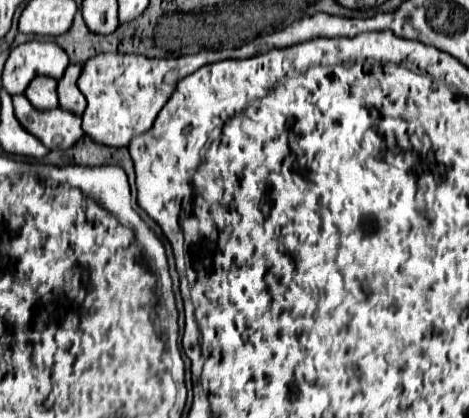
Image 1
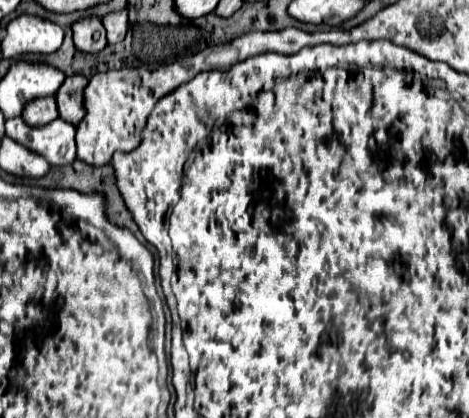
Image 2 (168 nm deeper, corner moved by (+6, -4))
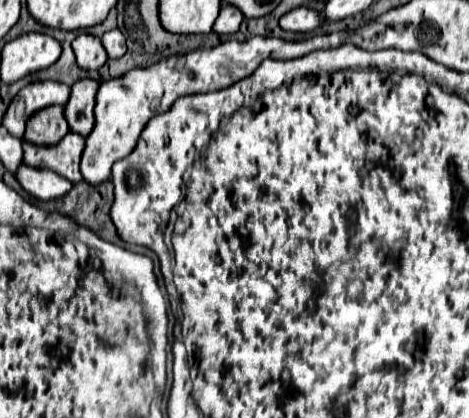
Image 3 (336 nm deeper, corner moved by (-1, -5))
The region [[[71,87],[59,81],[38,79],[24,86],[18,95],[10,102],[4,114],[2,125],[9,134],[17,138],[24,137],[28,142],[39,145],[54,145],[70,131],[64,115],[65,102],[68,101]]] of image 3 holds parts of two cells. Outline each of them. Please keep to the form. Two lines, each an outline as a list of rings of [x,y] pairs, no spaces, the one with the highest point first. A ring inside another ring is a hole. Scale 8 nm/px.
[[[38,79],[38,82],[30,82],[10,102],[2,125],[9,134],[21,139],[25,134],[27,120],[32,114],[48,106],[65,105],[70,90],[71,87],[59,81]]]
[[[63,105],[48,106],[27,120],[23,137],[39,145],[54,145],[70,131]]]

